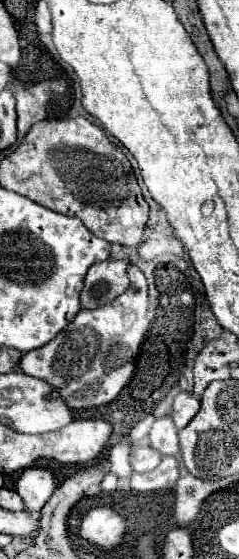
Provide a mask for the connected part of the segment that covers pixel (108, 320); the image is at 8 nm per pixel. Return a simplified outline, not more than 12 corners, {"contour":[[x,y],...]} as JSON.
{"contour":[[147,281],[79,311],[21,357],[73,411],[107,405],[135,371]]}

